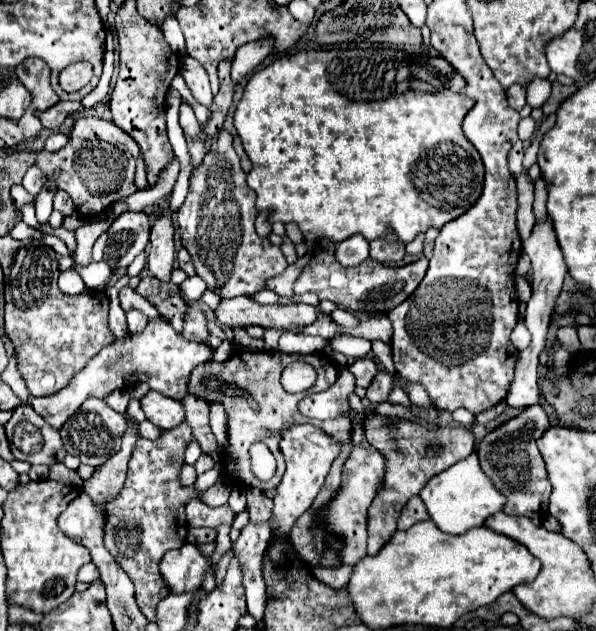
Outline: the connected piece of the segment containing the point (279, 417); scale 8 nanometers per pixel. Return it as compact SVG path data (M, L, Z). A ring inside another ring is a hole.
M236 350L226 362L218 364L218 362L204 362L200 366L196 366L192 370L192 376L188 380L188 392L202 398L208 404L224 404L224 410L228 412L228 460L236 460L238 466L238 482L236 484L244 484L246 488L258 488L258 490L270 490L274 488L274 480L282 480L284 476L284 458L282 452L278 448L278 440L280 440L280 432L284 432L284 428L290 428L292 424L304 424L304 422L312 422L306 420L300 410L298 410L298 402L302 398L306 398L310 392L324 392L328 390L338 378L338 370L332 364L332 360L328 360L326 354L286 354L286 352L252 352L252 350ZM294 360L302 360L302 362L310 362L314 366L314 370L318 372L318 380L316 384L302 394L288 394L282 384L280 384L280 374L282 370L292 364ZM204 376L218 376L226 382L238 384L242 390L246 390L252 398L254 404L248 404L244 398L224 398L218 392L212 390L204 390L204 386L200 384ZM254 442L264 442L270 452L274 454L278 468L276 474L268 480L268 482L260 482L258 478L254 478L250 466L248 466L248 448Z

